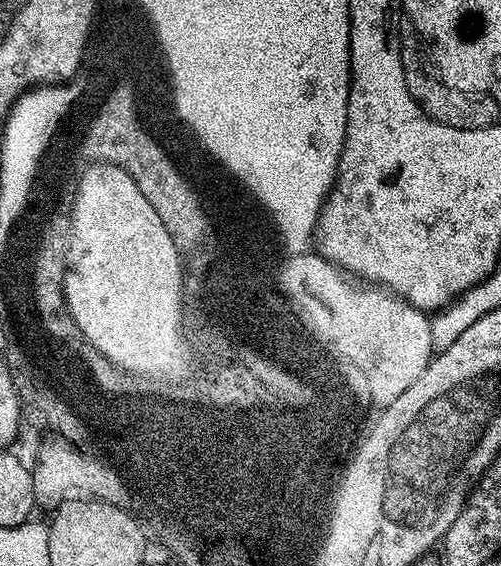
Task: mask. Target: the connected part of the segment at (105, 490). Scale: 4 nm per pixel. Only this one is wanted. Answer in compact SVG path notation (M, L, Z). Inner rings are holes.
M55 436L44 441L34 466L30 468L33 480L35 505L40 511L54 512L63 502L74 498L95 498L98 502L122 503L127 490L123 487L123 478L107 462L86 454L74 442Z

